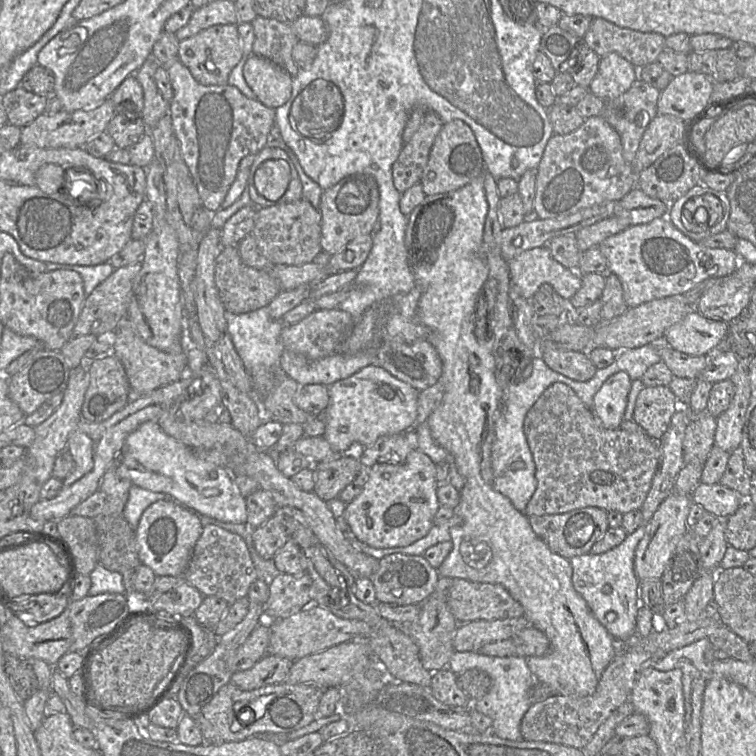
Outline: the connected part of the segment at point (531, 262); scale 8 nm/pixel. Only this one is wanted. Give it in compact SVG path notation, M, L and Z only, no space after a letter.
M547 246L525 250L508 261L511 283L530 300L543 284L550 284L565 300L582 286L582 275L555 260Z

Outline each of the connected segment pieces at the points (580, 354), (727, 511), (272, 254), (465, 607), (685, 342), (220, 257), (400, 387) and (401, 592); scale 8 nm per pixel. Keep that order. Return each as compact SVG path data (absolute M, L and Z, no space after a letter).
M547 348L541 351L541 357L550 369L575 381L588 381L597 370L584 351Z
M699 483L690 494L692 502L717 518L728 518L741 505L742 498L736 491L721 483Z
M305 198L286 204L257 207L251 234L255 237L260 252L273 266L309 263L322 251L321 213Z
M454 578L446 603L458 623L524 615L521 604L502 585L494 583Z
M694 309L666 331L664 342L680 352L703 355L726 338L727 332L727 322L707 318Z
M237 246L220 248L215 260L214 277L225 310L233 314L247 313L268 306L283 290L270 272L246 265L239 256Z
M376 364L334 382L328 386L328 392L323 437L335 453L357 451L372 445L381 436L408 430L416 424L420 391Z
M392 553L379 560L378 569L370 579L375 589L376 602L395 605L421 605L434 591L439 573L423 555Z

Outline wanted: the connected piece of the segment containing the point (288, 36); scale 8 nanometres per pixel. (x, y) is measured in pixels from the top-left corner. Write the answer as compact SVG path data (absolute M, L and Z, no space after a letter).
M257 15L252 25L255 33L252 55L269 59L294 78L299 67L292 57L292 49L299 40L291 23Z

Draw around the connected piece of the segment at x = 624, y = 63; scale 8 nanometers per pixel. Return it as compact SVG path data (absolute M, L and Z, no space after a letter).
M617 53L600 57L598 70L588 90L603 101L611 101L625 93L638 78L635 66Z

